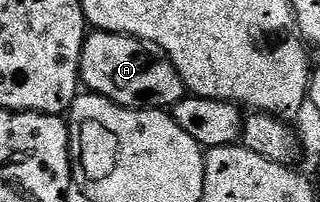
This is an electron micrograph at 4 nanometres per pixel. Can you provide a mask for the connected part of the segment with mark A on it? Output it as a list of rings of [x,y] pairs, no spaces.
[[[92,32],[85,37],[82,48],[82,60],[80,61],[81,83],[91,93],[101,94],[109,98],[114,104],[124,106],[128,110],[162,110],[177,106],[186,97],[184,81],[172,66],[168,55],[158,44],[144,42],[140,38],[132,38],[129,34],[105,34]]]

